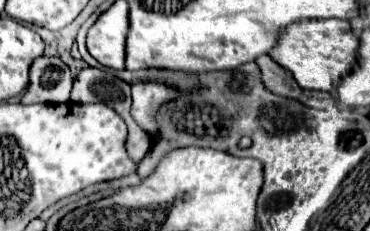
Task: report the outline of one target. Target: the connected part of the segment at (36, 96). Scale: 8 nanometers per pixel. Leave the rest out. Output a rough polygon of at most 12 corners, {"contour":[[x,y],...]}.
{"contour":[[38,56],[22,104],[68,102],[70,68]]}

